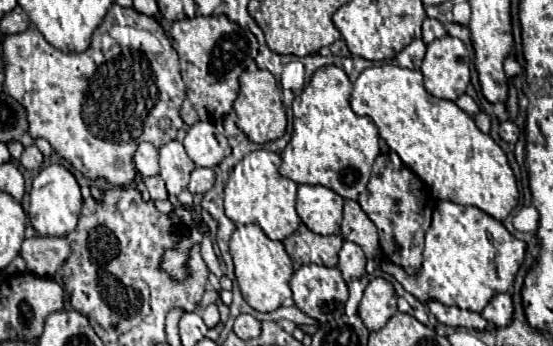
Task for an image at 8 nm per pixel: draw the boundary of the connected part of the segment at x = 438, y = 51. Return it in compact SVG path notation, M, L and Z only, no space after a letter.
M445 35L429 43L421 73L431 95L449 101L463 95L469 85L469 53L463 41Z

